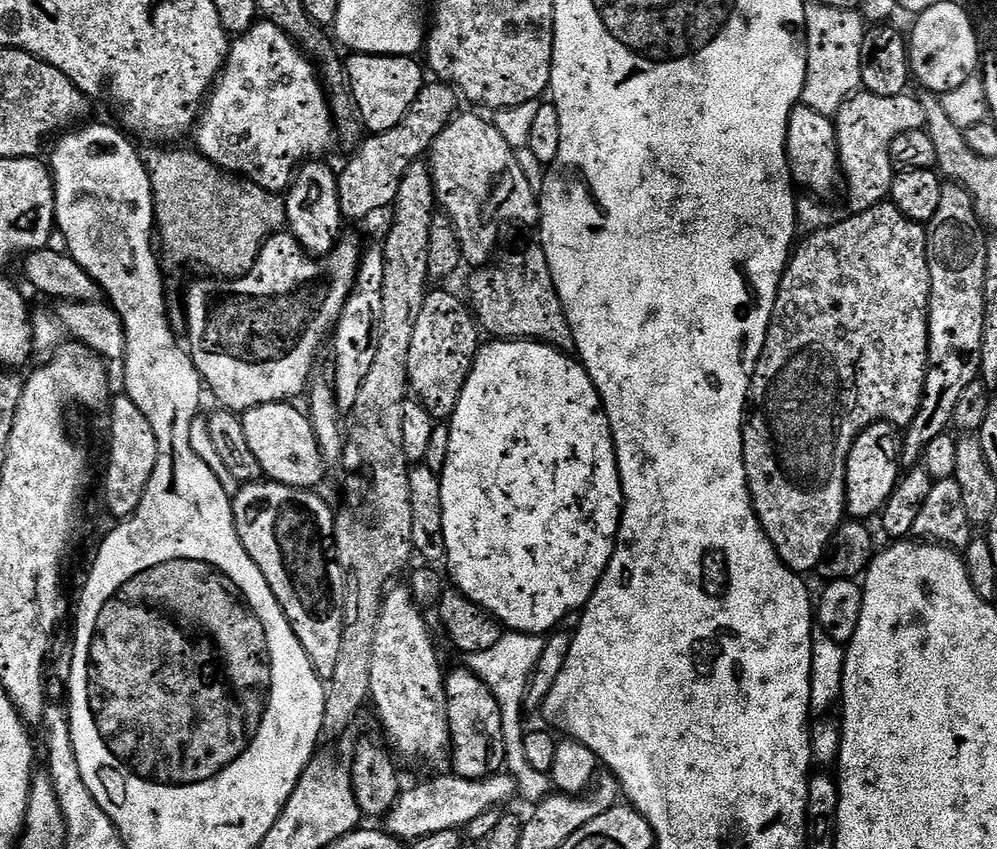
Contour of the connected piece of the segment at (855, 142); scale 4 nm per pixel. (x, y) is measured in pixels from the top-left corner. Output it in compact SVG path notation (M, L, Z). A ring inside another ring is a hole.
M861 90L846 102L842 102L834 117L834 123L843 183L848 183L852 192L887 193L892 186L893 177L876 176L876 144L888 146L900 134L923 129L929 119L930 113L912 94L882 98Z

